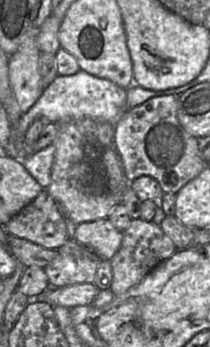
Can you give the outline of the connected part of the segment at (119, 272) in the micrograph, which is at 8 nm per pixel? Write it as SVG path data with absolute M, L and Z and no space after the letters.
M140 218L132 219L130 225L122 232L121 245L111 258L111 291L115 297L121 296L138 284L158 264L168 259L177 250L173 241L163 232L159 224Z

